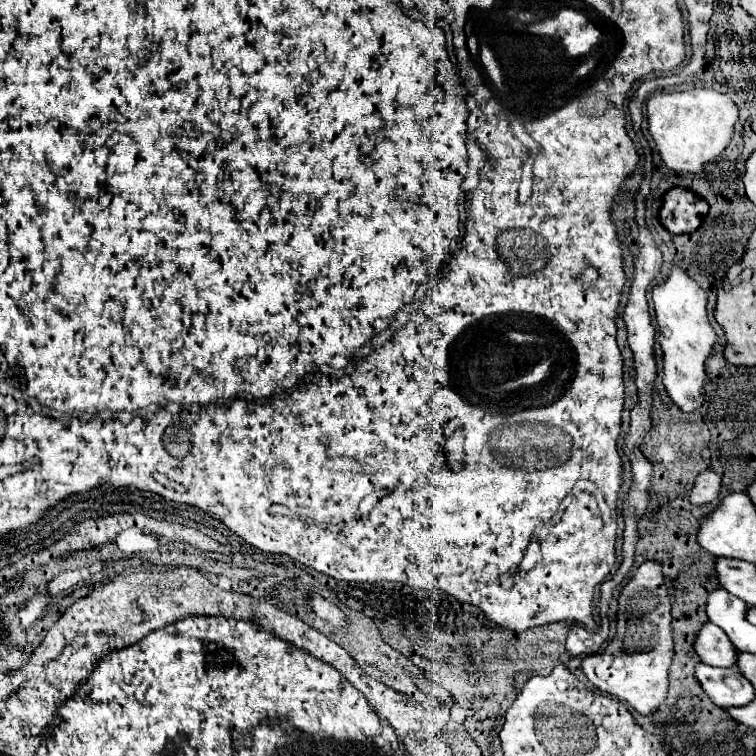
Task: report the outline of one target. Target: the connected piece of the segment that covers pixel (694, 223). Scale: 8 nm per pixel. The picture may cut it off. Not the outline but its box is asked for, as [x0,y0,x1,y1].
[660,187,708,233]

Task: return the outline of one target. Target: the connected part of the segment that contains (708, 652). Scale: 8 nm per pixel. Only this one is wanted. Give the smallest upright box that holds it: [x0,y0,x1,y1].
[694,623,736,667]

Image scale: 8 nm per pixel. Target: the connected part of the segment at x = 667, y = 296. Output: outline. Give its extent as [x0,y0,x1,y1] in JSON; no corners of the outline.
[652,267,718,413]

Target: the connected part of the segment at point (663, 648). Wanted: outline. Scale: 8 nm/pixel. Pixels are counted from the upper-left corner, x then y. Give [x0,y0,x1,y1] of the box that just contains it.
[582,561,674,715]

